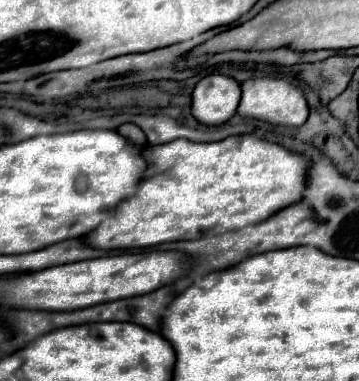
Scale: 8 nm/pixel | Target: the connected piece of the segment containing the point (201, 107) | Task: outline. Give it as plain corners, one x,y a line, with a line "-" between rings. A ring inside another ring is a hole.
211,74
197,82
191,96
191,114
195,120
205,126
221,126
235,114
241,86
229,76

